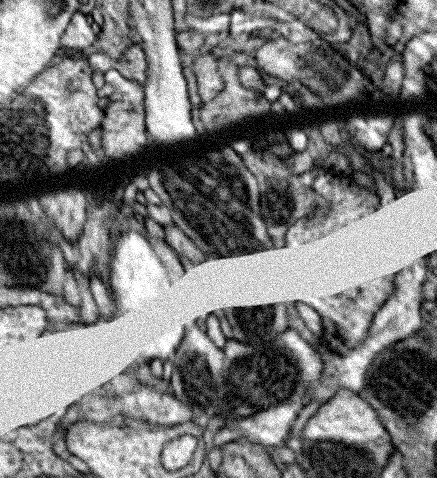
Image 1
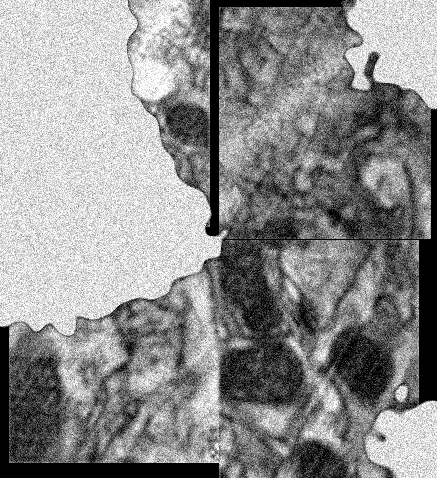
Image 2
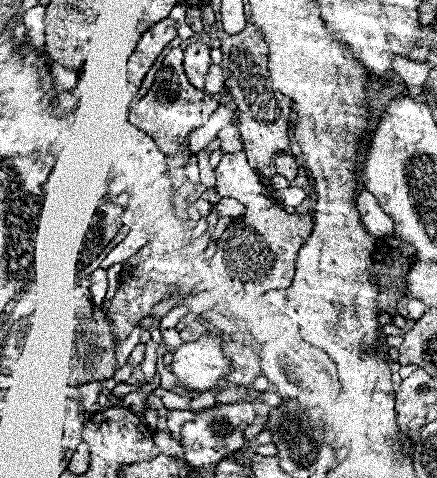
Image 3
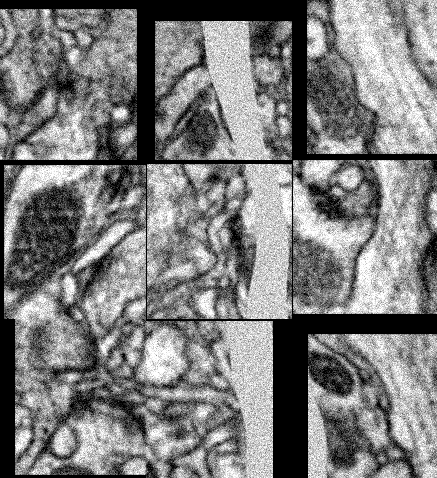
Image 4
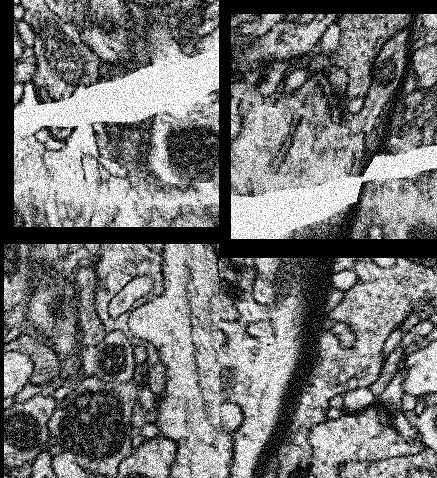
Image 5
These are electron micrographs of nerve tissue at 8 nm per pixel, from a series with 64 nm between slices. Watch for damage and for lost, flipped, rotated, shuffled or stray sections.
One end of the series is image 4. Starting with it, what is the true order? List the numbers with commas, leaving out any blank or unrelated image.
4, 3, 5, 2, 1

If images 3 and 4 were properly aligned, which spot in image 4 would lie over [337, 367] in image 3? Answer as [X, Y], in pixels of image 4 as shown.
[380, 377]

